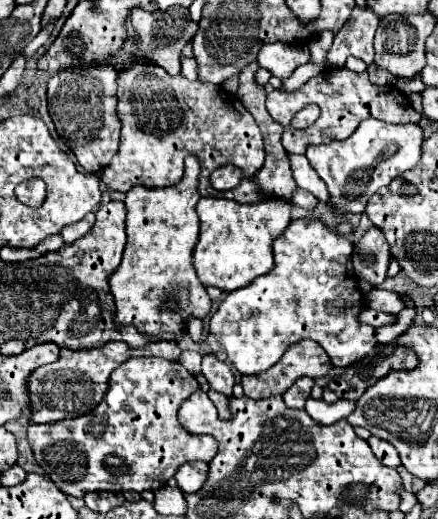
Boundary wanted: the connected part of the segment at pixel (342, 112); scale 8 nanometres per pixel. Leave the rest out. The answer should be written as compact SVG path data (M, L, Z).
M329 68L293 92L273 90L271 94L267 94L267 110L271 112L273 120L283 124L283 128L285 128L285 120L291 120L295 112L299 112L305 104L317 104L321 108L321 116L313 126L305 130L295 130L295 128L285 130L283 146L289 154L305 154L307 146L311 144L329 144L333 140L345 140L357 130L359 122L367 118L377 118L389 124L409 124L409 122L419 122L421 118L421 114L411 108L407 96L395 84L375 86L367 80L367 72L359 74L347 68Z

